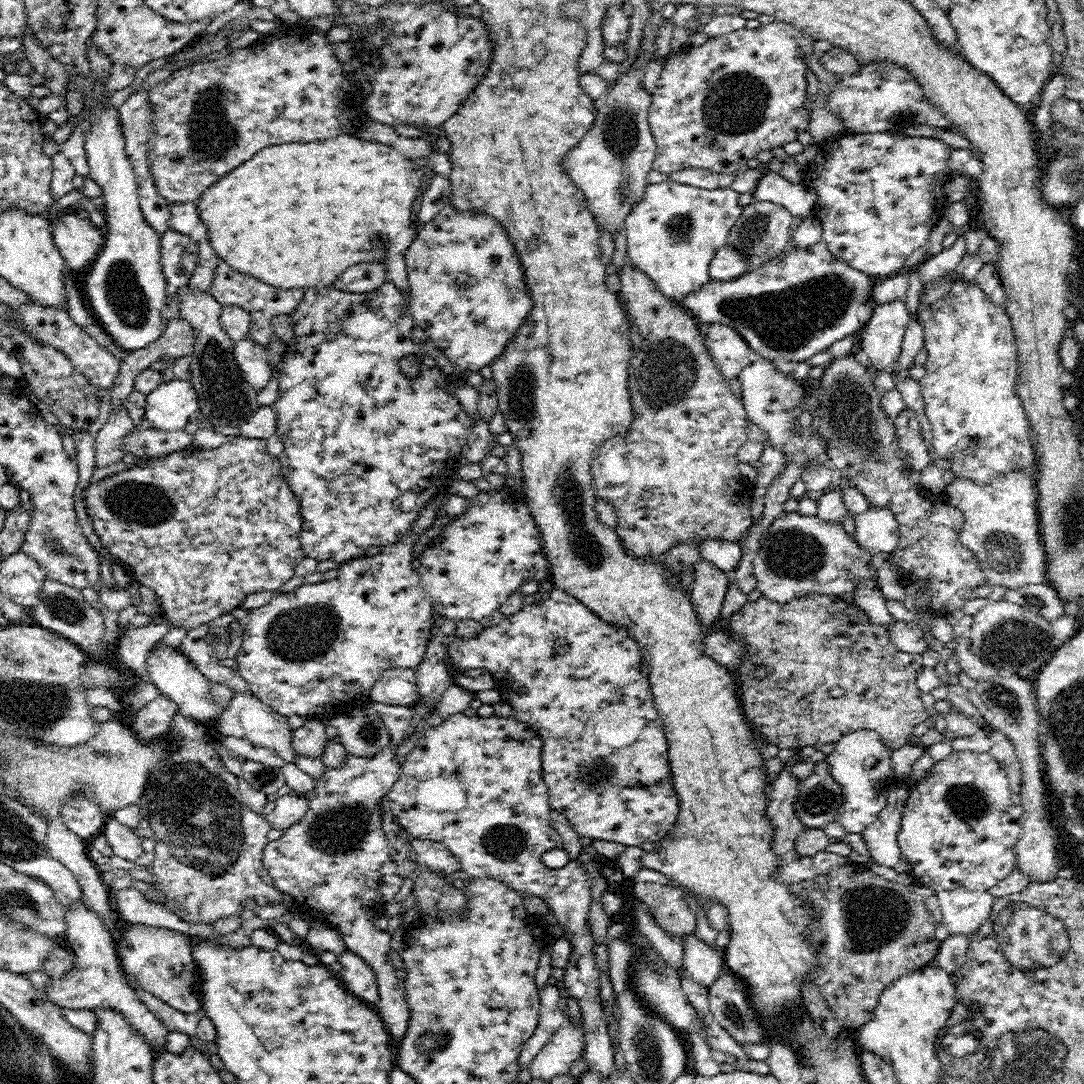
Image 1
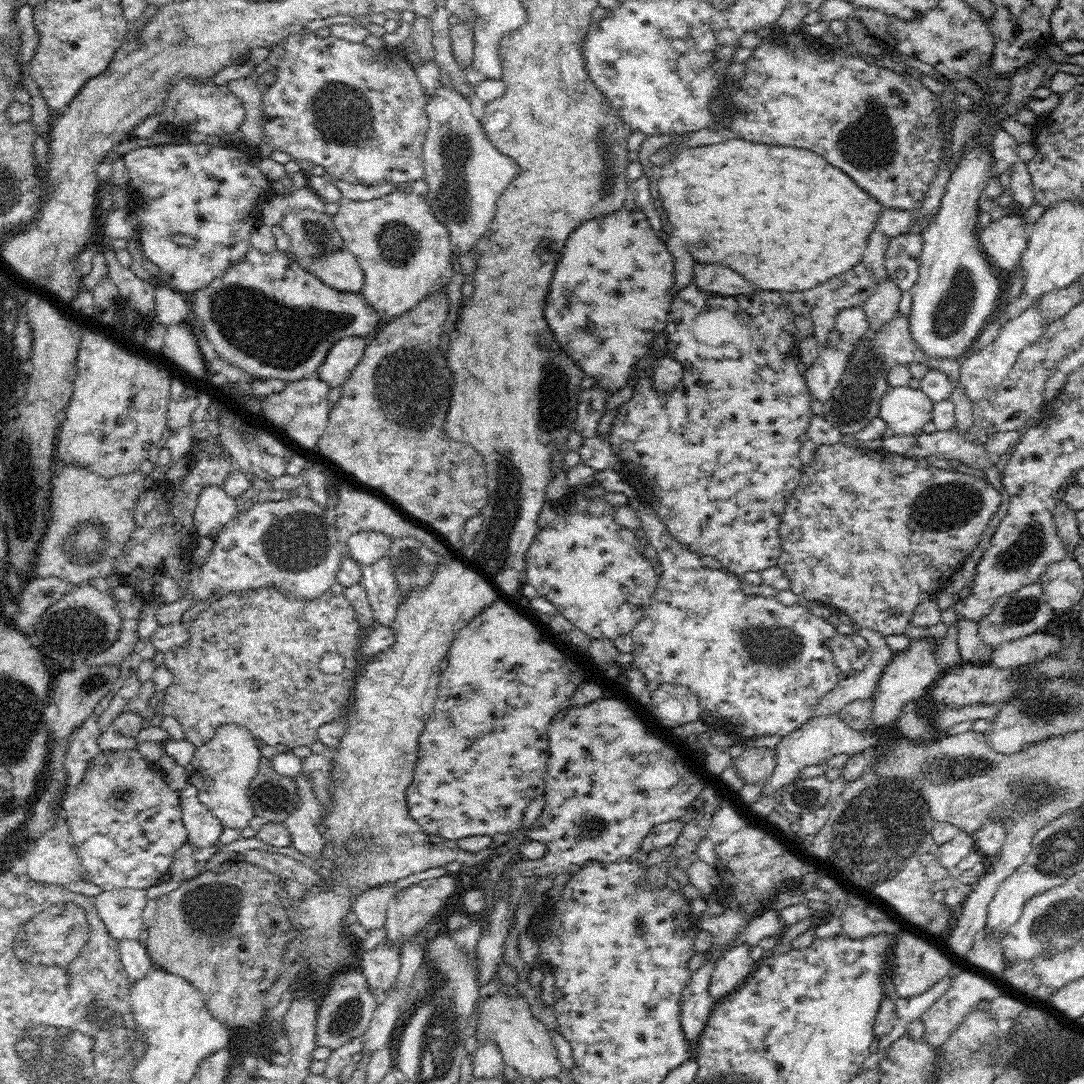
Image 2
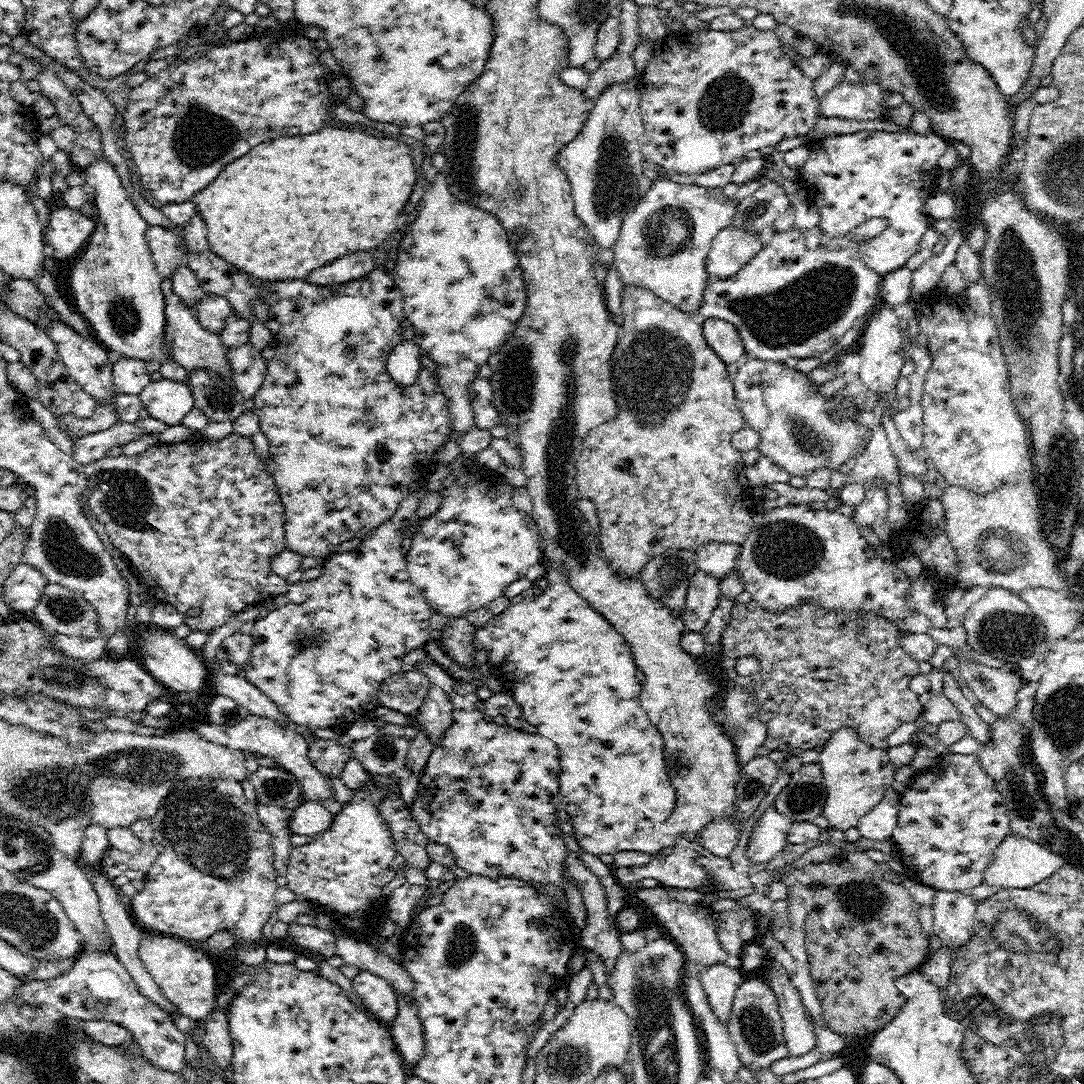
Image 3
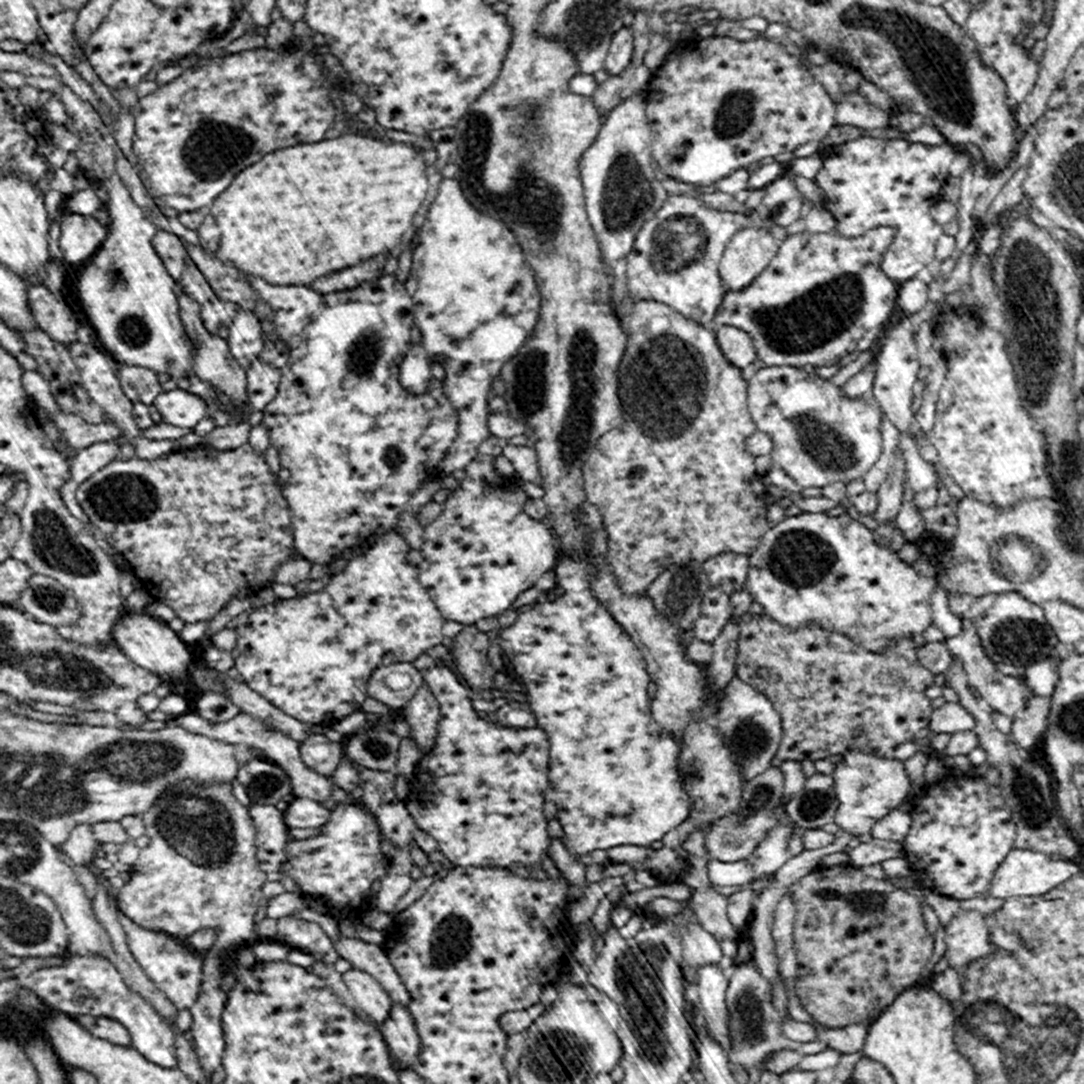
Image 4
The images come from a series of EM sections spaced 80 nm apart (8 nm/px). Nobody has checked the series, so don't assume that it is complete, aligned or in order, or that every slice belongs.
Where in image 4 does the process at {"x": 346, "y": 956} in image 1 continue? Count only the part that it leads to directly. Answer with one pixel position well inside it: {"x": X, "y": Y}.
{"x": 371, "y": 997}

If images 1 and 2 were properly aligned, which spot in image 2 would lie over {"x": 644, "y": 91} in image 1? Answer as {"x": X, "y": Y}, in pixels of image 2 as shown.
{"x": 434, "y": 97}

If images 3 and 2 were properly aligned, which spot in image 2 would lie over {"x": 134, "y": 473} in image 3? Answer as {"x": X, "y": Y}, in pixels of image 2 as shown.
{"x": 935, "y": 484}

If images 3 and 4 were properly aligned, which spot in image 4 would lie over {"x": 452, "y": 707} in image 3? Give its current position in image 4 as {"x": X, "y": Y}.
{"x": 441, "y": 700}

